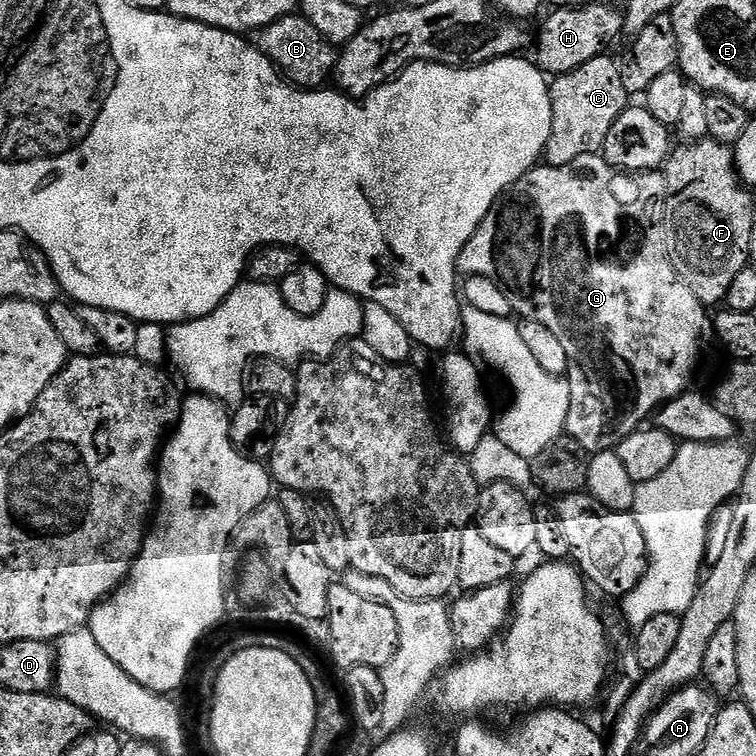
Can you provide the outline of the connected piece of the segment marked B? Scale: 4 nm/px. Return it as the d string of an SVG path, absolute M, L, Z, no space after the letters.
M303 14L283 16L270 22L265 28L257 28L254 33L257 50L275 66L277 72L289 84L301 90L320 90L333 79L336 70L337 49Z

